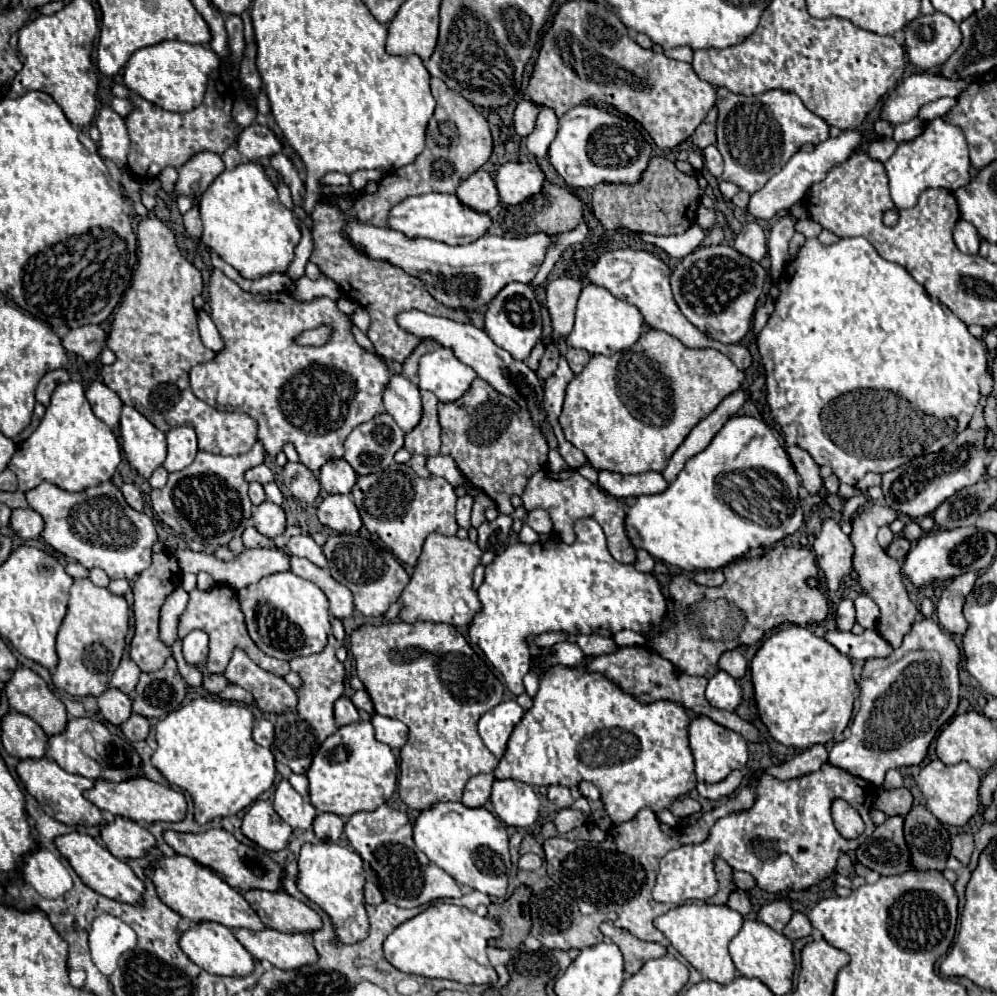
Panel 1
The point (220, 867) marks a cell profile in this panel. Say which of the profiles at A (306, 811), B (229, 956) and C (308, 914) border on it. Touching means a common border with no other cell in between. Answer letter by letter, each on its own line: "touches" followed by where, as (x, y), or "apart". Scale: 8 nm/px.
A: apart
B: apart
C: touches (262, 889)

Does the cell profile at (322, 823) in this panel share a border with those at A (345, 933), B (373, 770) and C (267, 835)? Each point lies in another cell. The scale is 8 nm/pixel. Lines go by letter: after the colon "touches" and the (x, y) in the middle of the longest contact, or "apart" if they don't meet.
A: touches (326, 841)
B: touches (329, 813)
C: apart

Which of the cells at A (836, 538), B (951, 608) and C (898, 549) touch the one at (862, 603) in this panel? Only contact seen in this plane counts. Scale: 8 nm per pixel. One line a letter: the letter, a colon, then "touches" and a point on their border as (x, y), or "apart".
A: apart
B: apart
C: apart

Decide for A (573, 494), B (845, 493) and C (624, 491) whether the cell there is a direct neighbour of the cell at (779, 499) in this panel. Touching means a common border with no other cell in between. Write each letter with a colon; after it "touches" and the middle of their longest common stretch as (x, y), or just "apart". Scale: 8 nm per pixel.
A: touches (627, 532)
B: apart
C: touches (653, 493)

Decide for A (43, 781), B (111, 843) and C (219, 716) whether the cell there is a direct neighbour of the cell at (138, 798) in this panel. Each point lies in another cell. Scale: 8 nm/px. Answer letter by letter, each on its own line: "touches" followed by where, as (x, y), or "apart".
A: touches (89, 799)
B: touches (131, 819)
C: touches (175, 787)

